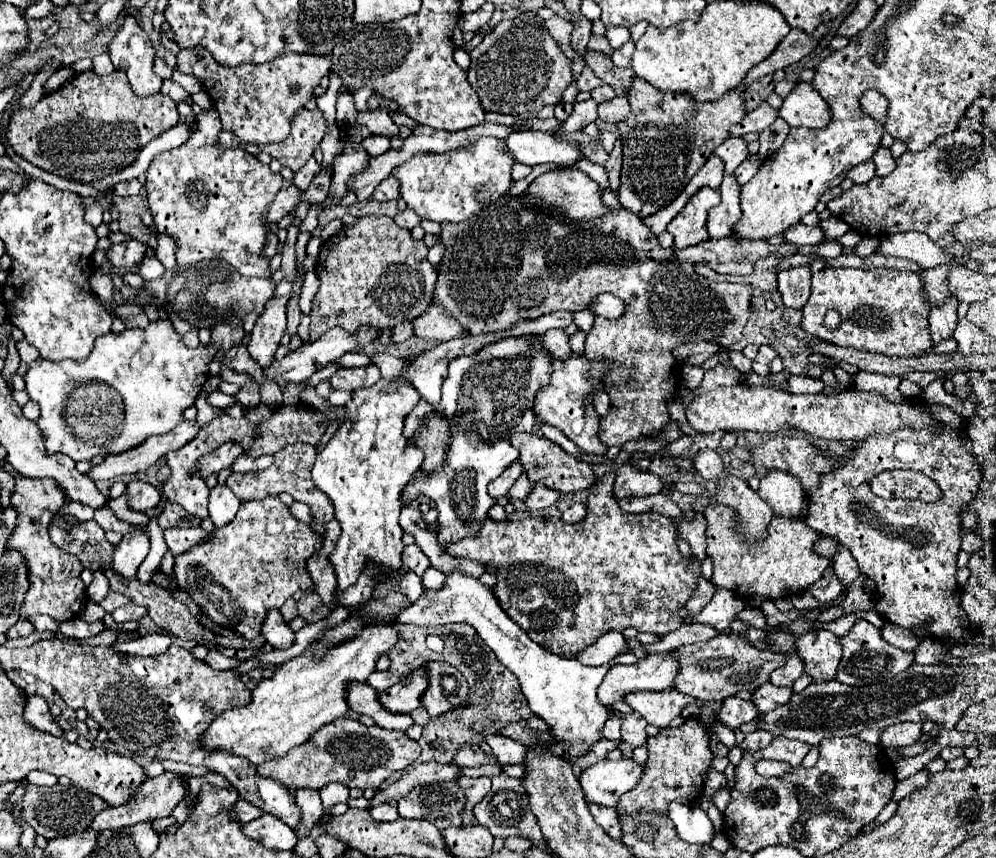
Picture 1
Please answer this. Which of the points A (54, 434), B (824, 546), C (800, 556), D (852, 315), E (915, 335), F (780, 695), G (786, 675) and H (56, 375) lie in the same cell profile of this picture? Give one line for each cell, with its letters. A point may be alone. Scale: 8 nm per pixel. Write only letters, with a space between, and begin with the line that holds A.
A H
B
C
D E
F
G

